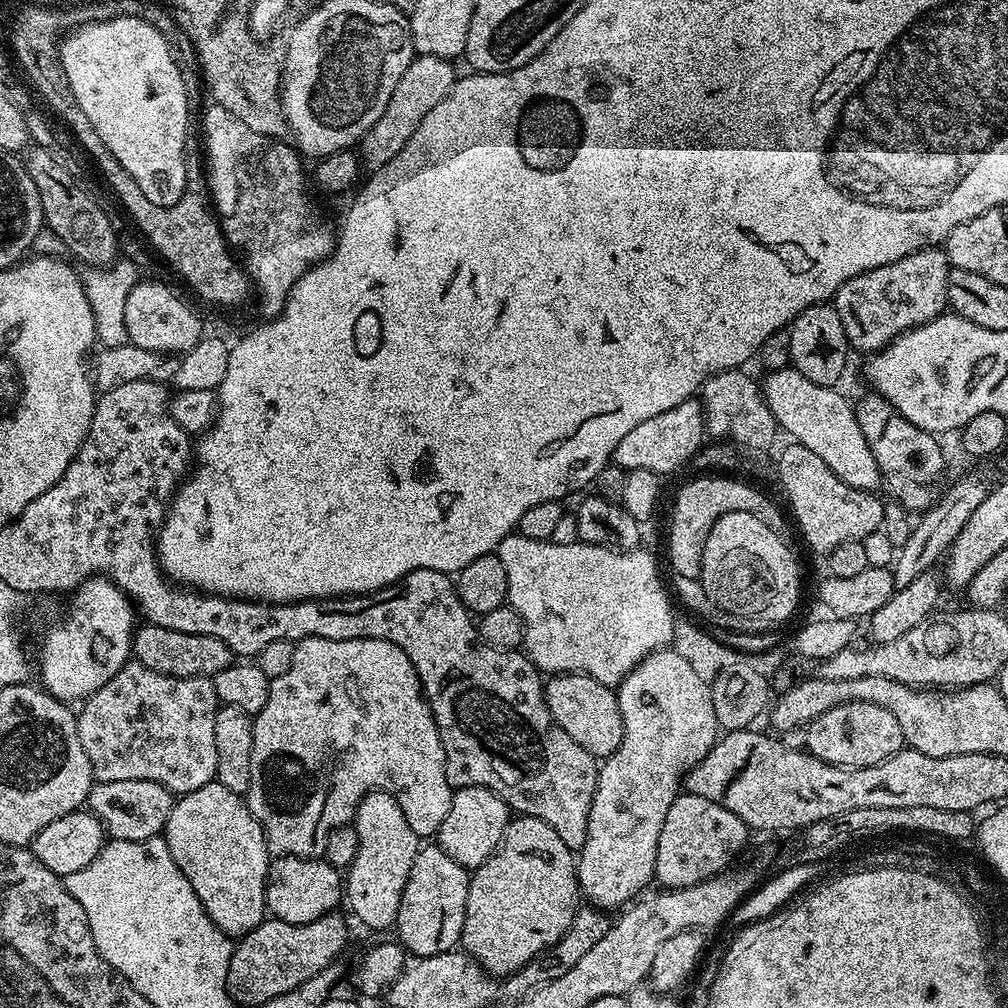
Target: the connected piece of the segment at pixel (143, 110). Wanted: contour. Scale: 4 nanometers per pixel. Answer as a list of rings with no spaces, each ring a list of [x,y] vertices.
[[[122,16],[84,24],[69,31],[60,46],[59,63],[65,68],[74,98],[98,130],[98,138],[118,158],[118,162],[138,182],[142,194],[154,206],[169,208],[182,198],[186,186],[186,149],[188,144],[188,88],[174,55],[169,37],[164,36],[142,17]]]

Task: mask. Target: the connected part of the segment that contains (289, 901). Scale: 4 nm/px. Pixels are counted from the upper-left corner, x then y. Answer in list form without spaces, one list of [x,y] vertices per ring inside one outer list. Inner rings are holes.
[[[278,856],[268,865],[267,911],[282,922],[305,924],[335,913],[342,904],[342,876],[327,860]]]

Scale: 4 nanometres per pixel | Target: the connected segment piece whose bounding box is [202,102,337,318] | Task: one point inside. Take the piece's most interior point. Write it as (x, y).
(270, 222)

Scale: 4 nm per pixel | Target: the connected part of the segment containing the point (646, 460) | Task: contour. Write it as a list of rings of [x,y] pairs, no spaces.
[[[693,398],[686,402],[678,402],[674,410],[662,410],[662,414],[654,414],[654,418],[646,418],[646,422],[638,422],[622,442],[616,447],[615,463],[621,468],[634,470],[650,470],[667,474],[675,468],[683,469],[694,453],[706,443],[704,426],[704,405]]]

